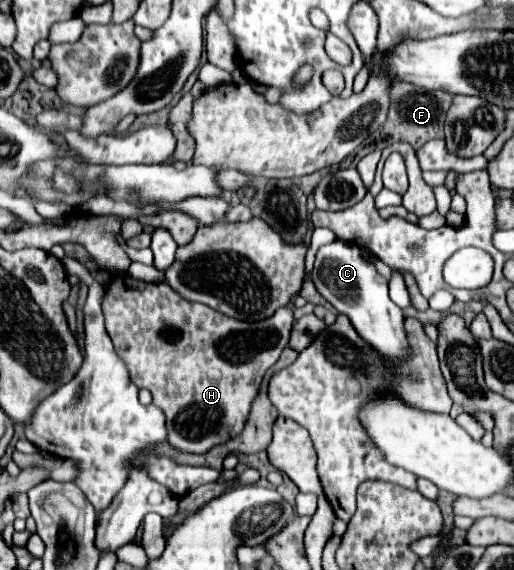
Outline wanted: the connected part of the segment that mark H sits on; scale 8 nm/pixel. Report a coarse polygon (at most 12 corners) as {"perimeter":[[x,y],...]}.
{"perimeter":[[116,274],[106,330],[170,446],[242,432],[294,322]]}

